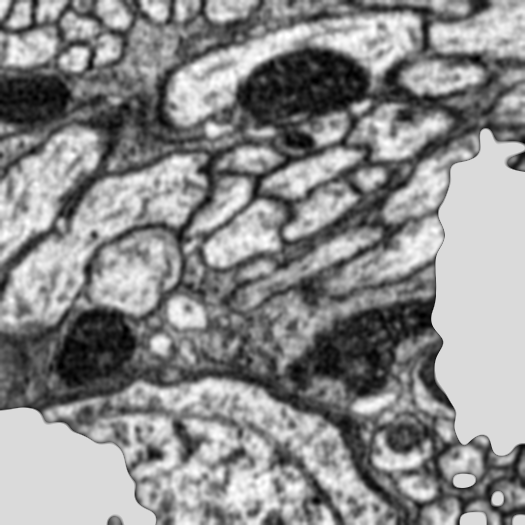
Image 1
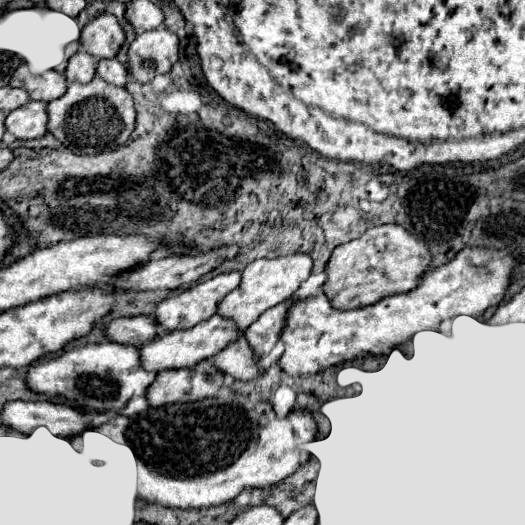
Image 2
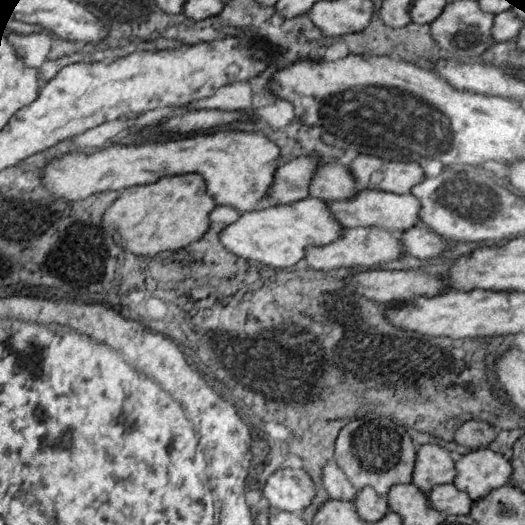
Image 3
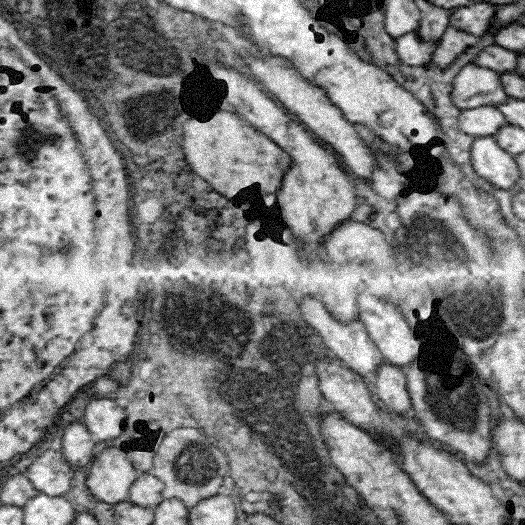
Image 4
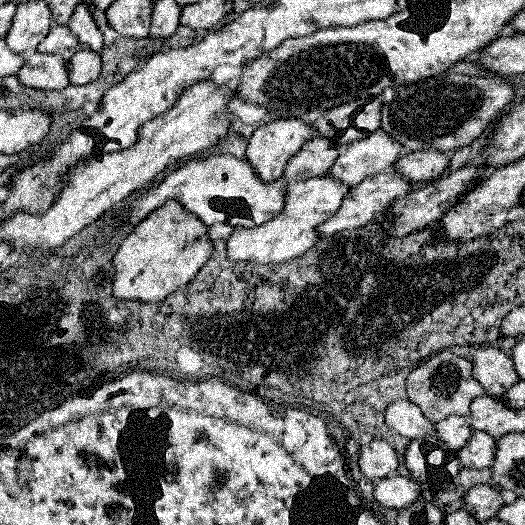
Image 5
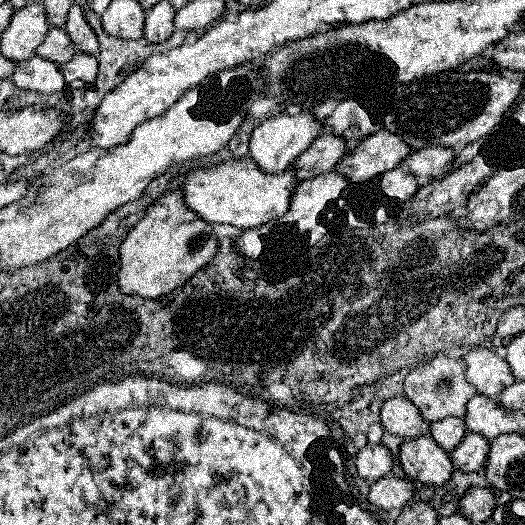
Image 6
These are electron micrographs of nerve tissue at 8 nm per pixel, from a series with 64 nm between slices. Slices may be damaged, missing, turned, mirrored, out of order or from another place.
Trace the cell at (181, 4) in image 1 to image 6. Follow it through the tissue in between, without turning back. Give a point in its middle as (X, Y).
(159, 23)

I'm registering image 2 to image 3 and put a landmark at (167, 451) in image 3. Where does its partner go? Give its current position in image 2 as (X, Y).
(291, 50)

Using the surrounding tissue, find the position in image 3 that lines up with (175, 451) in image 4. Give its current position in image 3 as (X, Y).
(351, 455)

